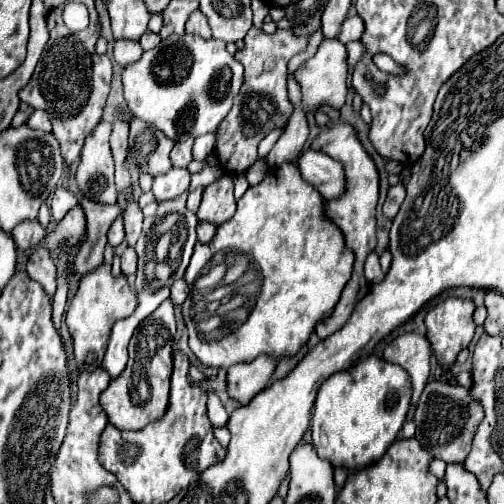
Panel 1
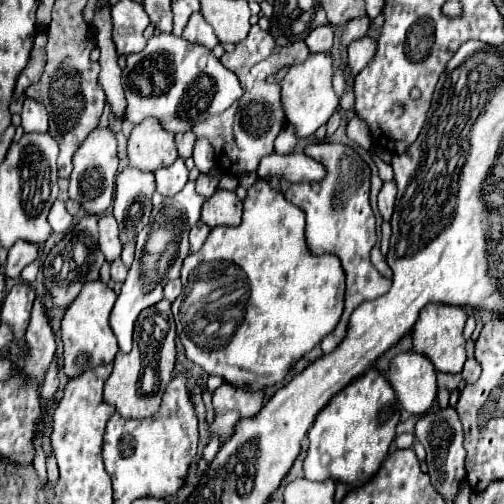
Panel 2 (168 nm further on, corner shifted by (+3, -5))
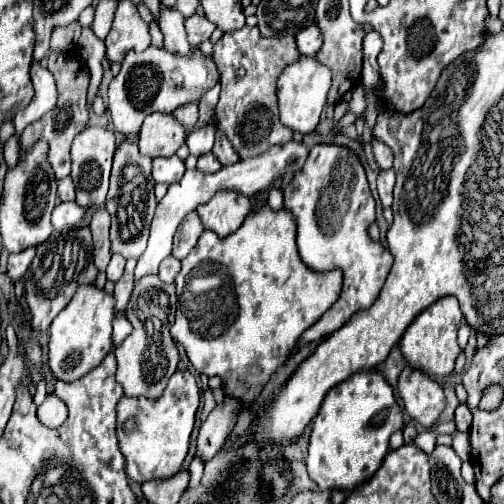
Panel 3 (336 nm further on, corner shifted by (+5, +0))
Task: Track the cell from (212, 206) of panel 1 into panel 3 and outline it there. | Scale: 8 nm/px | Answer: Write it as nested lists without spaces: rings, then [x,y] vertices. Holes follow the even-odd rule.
[[[223,190],[197,208],[203,228],[215,232],[219,238],[225,238],[243,224],[251,210],[251,200],[235,190]]]

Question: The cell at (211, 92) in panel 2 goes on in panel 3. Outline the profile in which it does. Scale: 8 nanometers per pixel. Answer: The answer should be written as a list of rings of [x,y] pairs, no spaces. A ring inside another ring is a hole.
[[[149,46],[143,52],[127,52],[121,72],[109,84],[109,112],[117,132],[125,136],[137,136],[141,124],[151,112],[171,114],[175,108],[187,102],[199,102],[199,98],[219,82],[217,66],[195,50],[191,58],[179,58],[163,48]]]

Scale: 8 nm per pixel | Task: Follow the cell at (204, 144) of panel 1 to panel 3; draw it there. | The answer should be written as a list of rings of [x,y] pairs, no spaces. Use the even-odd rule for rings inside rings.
[[[205,126],[205,128],[197,128],[197,130],[189,132],[187,146],[189,146],[193,156],[201,156],[201,154],[211,152],[213,140],[215,140],[215,128],[213,126]]]

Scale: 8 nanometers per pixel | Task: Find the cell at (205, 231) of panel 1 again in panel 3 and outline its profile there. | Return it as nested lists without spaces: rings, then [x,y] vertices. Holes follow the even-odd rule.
[[[189,212],[177,228],[175,242],[173,242],[173,256],[183,260],[189,254],[189,250],[193,250],[193,246],[197,244],[203,230],[205,228],[201,226],[197,212]]]

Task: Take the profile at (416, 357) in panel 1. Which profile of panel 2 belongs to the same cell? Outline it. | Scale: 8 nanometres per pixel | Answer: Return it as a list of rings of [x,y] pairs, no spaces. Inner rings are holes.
[[[415,351],[399,353],[391,359],[387,377],[399,403],[413,415],[423,415],[435,401],[437,383],[433,363]]]

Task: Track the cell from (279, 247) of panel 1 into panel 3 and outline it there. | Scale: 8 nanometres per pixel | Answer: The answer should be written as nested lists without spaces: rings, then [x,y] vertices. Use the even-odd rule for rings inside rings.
[[[265,206],[263,210],[249,214],[241,228],[227,238],[219,238],[205,230],[191,254],[181,260],[177,320],[171,326],[171,336],[185,348],[185,354],[197,372],[221,378],[223,392],[239,398],[243,402],[243,412],[257,398],[271,374],[291,356],[301,332],[313,326],[335,302],[339,290],[341,272],[331,270],[319,274],[301,262],[295,246],[295,222],[291,214],[287,210],[273,212]]]

